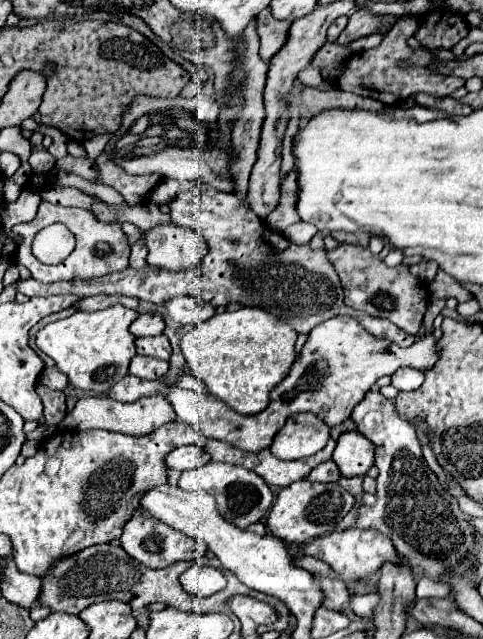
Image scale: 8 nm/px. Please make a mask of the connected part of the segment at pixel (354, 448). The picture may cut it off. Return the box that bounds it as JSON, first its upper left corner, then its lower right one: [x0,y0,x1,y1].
[332,432,374,478]

